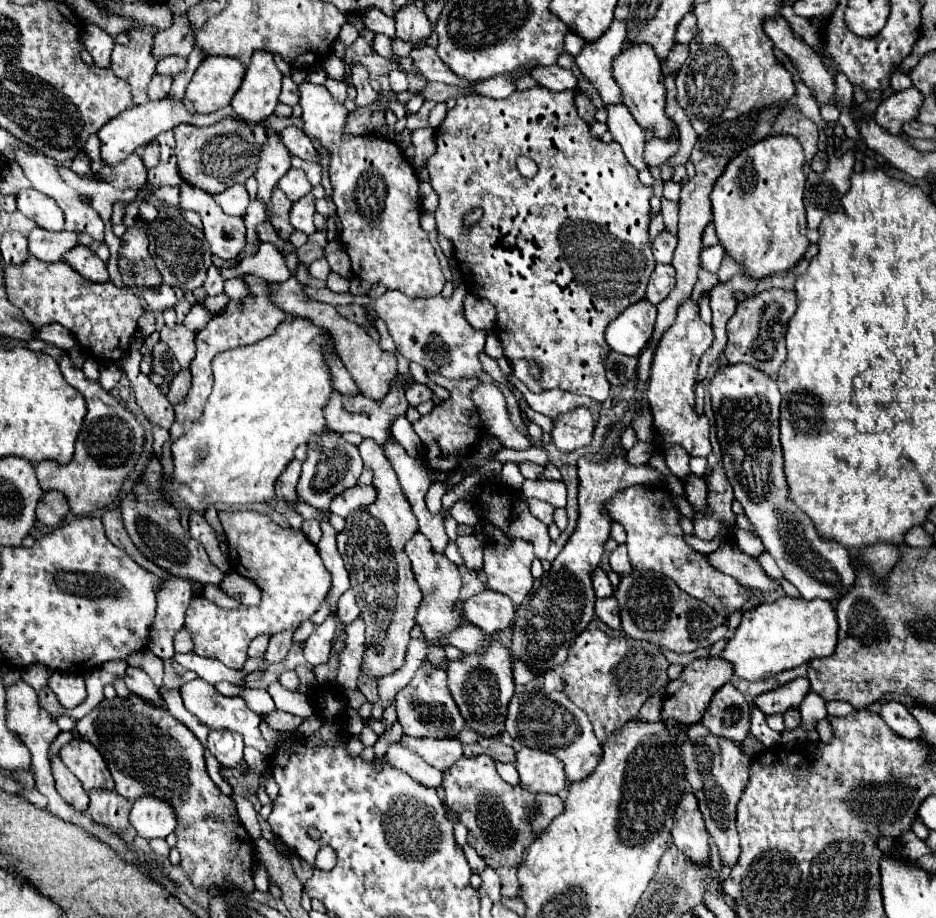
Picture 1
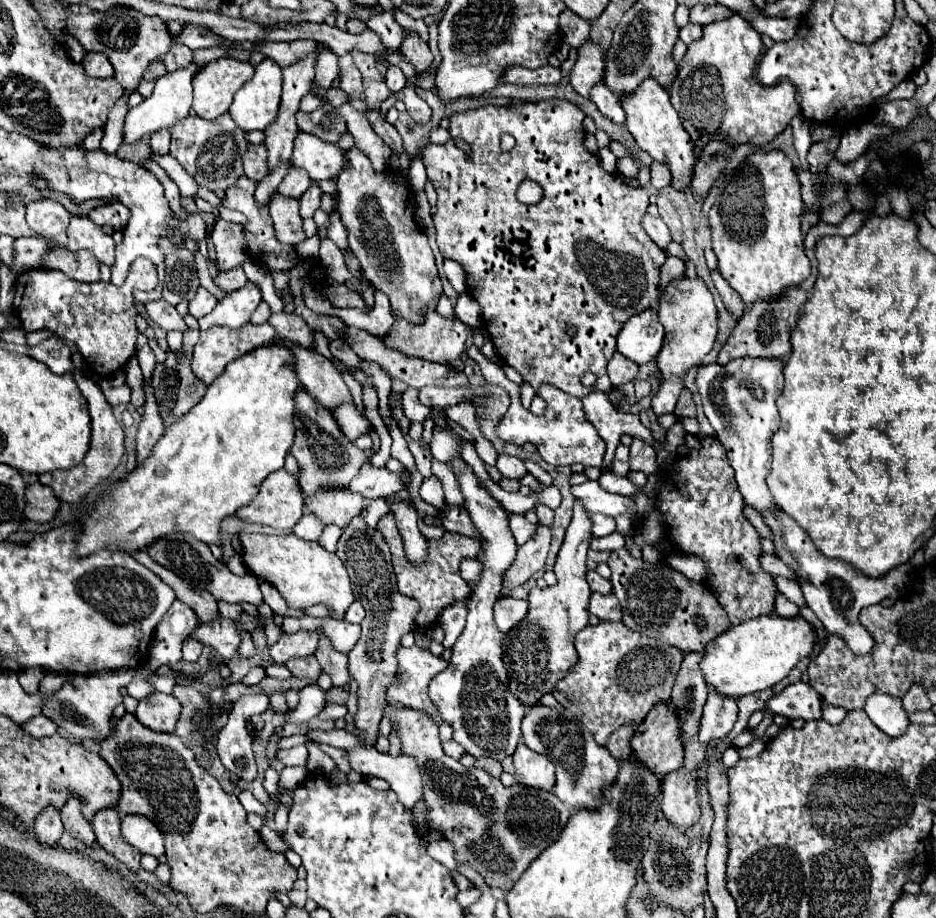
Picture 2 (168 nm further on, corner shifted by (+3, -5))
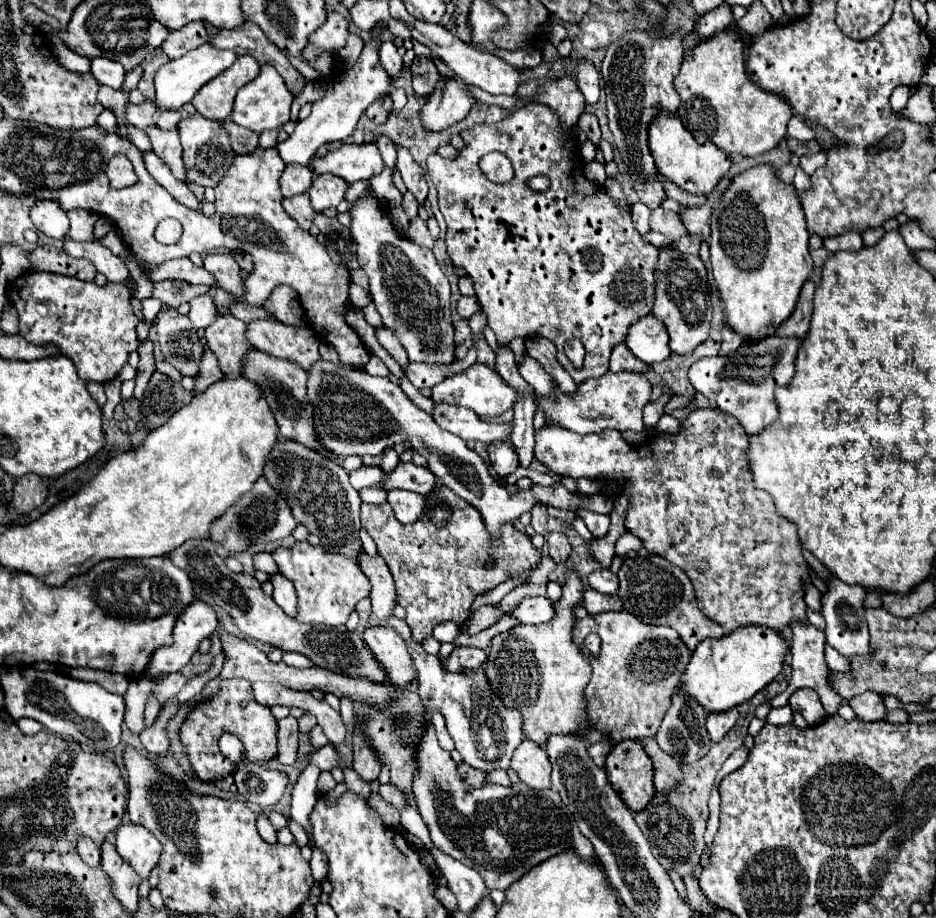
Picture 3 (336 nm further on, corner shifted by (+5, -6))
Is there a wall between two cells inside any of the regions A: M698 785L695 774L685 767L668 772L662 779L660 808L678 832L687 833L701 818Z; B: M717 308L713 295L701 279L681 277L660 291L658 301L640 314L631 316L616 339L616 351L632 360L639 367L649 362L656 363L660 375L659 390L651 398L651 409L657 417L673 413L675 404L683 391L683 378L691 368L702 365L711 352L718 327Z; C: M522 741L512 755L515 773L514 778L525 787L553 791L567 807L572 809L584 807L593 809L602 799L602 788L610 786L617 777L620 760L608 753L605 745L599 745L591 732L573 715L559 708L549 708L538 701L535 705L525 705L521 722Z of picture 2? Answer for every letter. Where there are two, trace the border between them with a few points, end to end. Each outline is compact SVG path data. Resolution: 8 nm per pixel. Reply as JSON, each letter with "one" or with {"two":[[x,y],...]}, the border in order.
{"A":"one","B":{"two":[[656,308],[657,319],[663,329],[663,341],[654,360]]},"C":{"two":[[520,742],[530,749],[543,753],[554,765],[555,782],[553,790]]}}

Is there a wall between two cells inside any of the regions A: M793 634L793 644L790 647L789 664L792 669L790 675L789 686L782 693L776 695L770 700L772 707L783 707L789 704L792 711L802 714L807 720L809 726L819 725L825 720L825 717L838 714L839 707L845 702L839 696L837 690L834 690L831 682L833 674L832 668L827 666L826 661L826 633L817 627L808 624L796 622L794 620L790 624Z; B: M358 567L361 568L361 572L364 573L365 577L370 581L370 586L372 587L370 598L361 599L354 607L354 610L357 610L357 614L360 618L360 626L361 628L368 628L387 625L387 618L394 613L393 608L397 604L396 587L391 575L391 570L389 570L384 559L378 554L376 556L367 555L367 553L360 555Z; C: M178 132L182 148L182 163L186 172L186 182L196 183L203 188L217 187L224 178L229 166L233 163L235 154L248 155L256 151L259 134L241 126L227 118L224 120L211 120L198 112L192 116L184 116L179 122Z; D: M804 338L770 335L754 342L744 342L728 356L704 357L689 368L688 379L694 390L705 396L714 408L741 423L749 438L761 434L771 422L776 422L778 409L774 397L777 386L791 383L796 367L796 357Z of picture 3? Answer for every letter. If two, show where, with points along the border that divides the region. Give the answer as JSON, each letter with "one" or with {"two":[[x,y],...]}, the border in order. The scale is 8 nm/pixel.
{"A":{"two":[[788,703],[787,699],[798,688],[808,687],[817,693],[827,716]]},"B":{"two":[[370,598],[371,613],[363,627]]},"C":{"two":[[215,122],[229,136],[230,146],[236,153]]},"D":"one"}

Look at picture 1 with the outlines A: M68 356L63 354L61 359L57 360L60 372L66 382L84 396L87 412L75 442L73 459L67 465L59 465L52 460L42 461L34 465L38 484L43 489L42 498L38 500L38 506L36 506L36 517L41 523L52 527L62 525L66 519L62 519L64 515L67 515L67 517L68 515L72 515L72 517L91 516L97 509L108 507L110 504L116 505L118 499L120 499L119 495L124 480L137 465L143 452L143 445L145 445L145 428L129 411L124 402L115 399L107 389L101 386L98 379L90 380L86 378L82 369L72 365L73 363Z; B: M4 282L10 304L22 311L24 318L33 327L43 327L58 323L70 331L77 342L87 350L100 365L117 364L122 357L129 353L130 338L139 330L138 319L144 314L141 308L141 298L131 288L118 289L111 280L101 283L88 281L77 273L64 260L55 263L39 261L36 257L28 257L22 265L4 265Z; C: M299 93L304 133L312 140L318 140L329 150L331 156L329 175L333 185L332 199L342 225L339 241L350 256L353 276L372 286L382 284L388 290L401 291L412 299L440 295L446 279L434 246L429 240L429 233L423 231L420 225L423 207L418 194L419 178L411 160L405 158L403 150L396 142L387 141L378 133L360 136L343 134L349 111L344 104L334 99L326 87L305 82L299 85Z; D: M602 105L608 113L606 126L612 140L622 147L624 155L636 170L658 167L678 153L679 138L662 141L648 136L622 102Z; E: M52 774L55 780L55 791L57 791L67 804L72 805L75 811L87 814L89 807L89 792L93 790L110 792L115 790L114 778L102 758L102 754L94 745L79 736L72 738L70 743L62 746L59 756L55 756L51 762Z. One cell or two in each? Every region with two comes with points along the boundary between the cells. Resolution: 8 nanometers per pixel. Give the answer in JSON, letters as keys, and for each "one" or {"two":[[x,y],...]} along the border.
{"A":{"two":[[43,491],[51,488],[59,490],[65,497],[70,514]]},"B":"one","C":"one","D":{"two":[[648,136],[644,139],[642,152],[643,162],[647,167]]},"E":{"two":[[59,756],[61,762],[88,792]]}}

